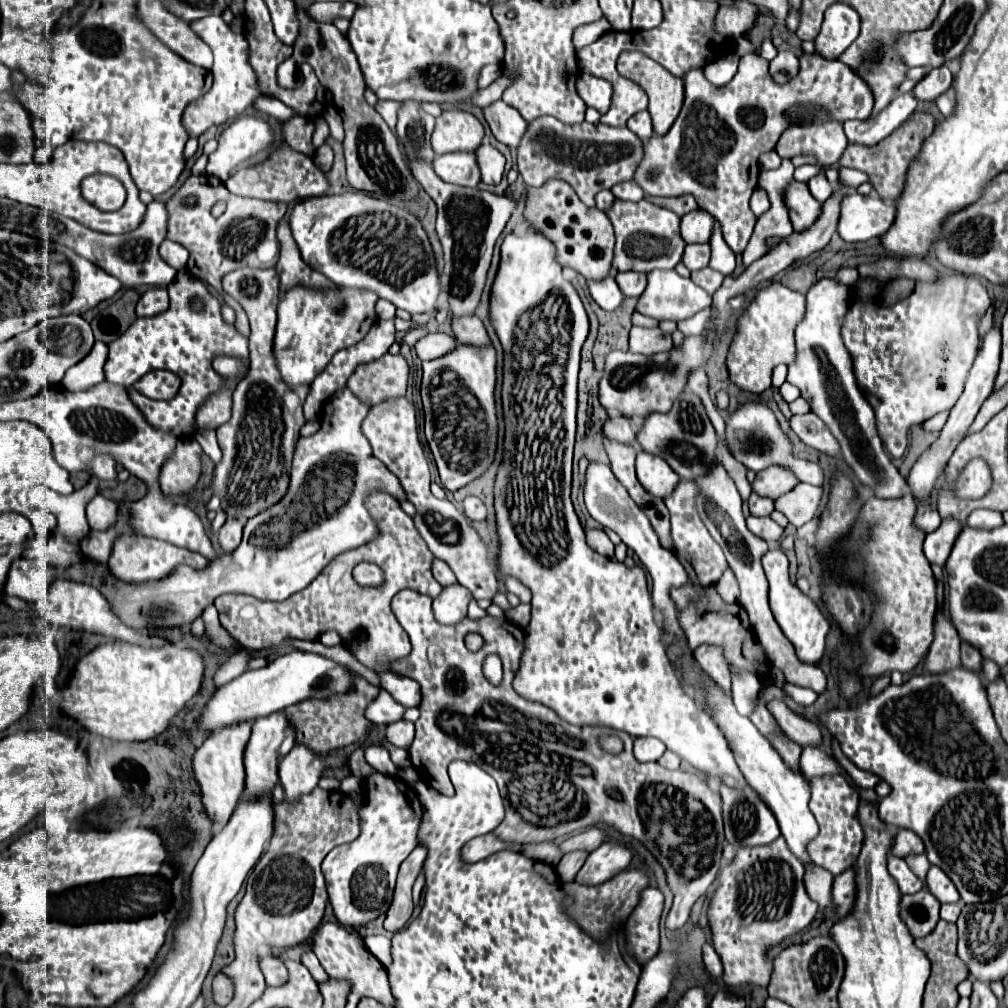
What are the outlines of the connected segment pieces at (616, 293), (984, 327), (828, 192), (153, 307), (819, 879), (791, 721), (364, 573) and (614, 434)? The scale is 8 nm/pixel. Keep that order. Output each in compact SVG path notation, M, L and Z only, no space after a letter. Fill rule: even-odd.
M606 276L602 280L588 280L588 290L592 300L602 308L602 310L614 310L618 304L622 304L624 296L614 280L614 276Z
M990 306L990 308L984 312L982 320L978 322L978 348L982 348L982 340L984 340L986 332L992 328L992 316L994 316L994 308Z
M824 174L814 176L814 178L808 182L808 188L810 188L812 196L814 196L818 202L826 202L826 200L832 196L832 186L830 186L830 182L826 180Z
M166 288L148 290L136 304L136 316L154 316L168 310L168 292Z
M804 864L804 884L808 890L808 896L812 896L812 900L816 900L820 904L820 908L830 906L830 890L832 890L832 876L830 872L826 872L820 866L812 866L808 868Z
M770 700L768 702L768 708L770 712L774 714L778 726L786 732L786 736L800 744L802 748L806 746L814 746L818 748L822 744L822 734L820 734L820 726L816 722L810 722L806 718L800 718L796 716L784 702L780 700Z
M362 562L354 568L354 580L360 586L380 586L384 582L384 574L376 564Z
M610 416L604 424L604 434L610 436L612 440L618 440L624 444L636 444L634 420L628 416Z

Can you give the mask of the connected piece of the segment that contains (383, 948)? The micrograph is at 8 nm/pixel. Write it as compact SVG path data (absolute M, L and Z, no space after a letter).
M370 934L364 938L364 944L384 966L388 966L388 962L390 962L390 940L386 936Z

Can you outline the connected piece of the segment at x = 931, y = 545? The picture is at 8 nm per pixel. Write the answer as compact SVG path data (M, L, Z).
M944 518L942 524L938 526L938 530L934 530L932 534L926 534L924 538L924 554L928 556L930 564L938 564L944 566L946 558L950 556L950 548L958 536L958 532L962 524L954 518Z

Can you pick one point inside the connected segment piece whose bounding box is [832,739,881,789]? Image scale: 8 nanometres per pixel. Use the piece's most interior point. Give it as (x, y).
(863, 779)

